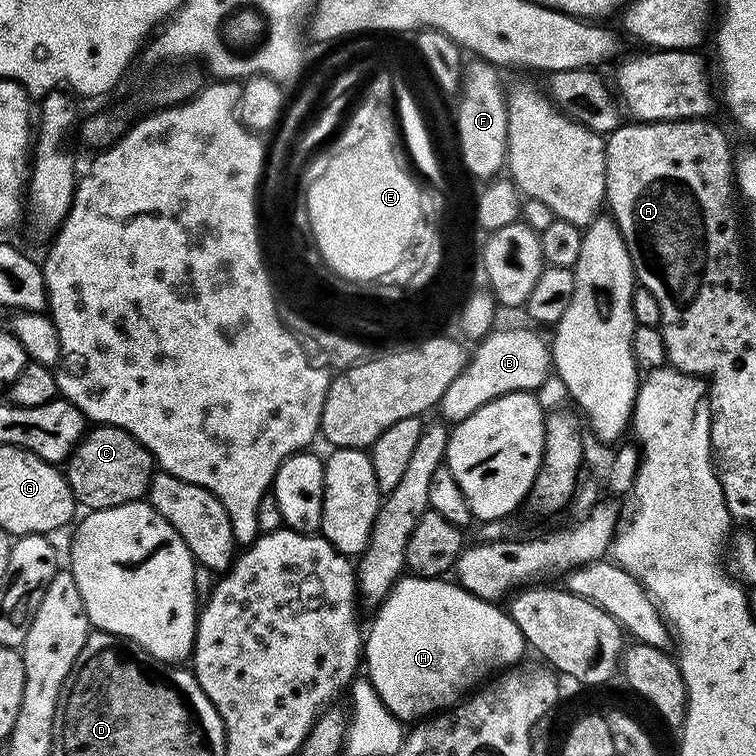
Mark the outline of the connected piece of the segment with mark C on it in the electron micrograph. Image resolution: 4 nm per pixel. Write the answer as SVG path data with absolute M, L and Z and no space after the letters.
M97 425L76 445L64 473L77 503L87 511L96 511L141 501L147 495L155 470L155 460L147 448L128 431L112 425Z

